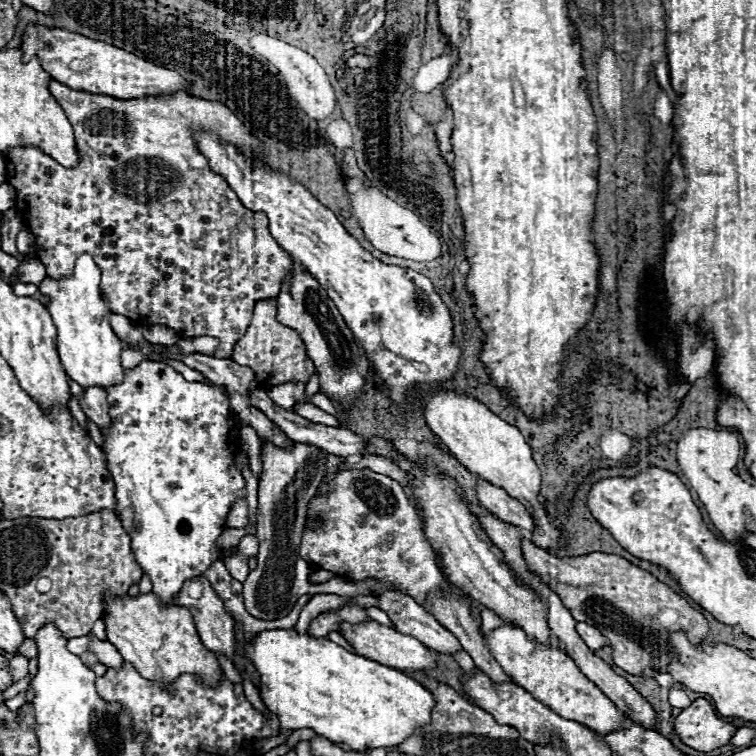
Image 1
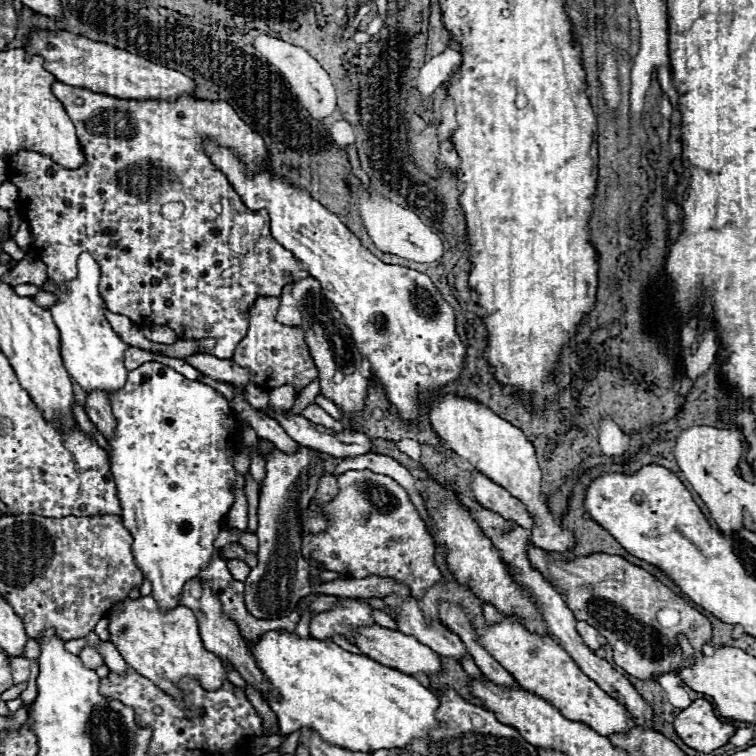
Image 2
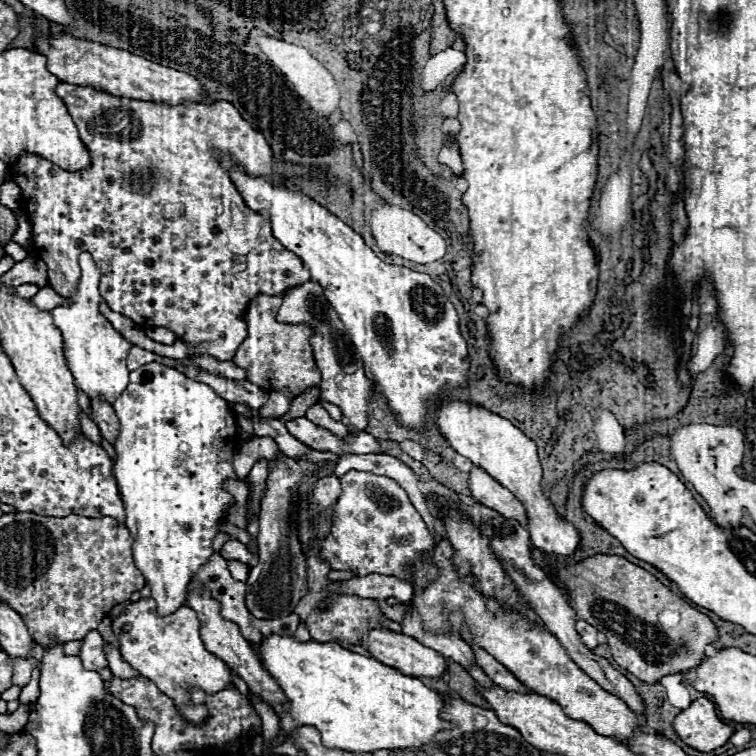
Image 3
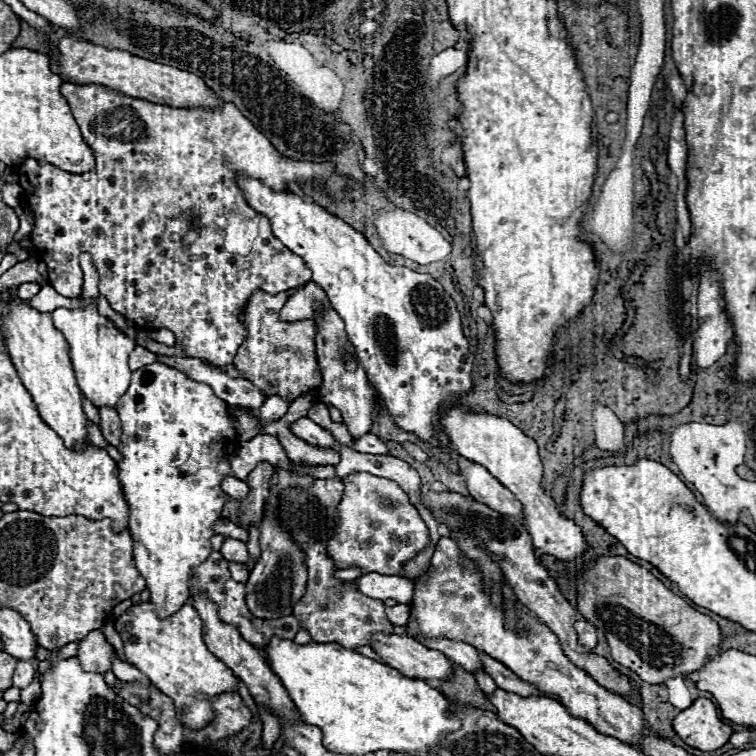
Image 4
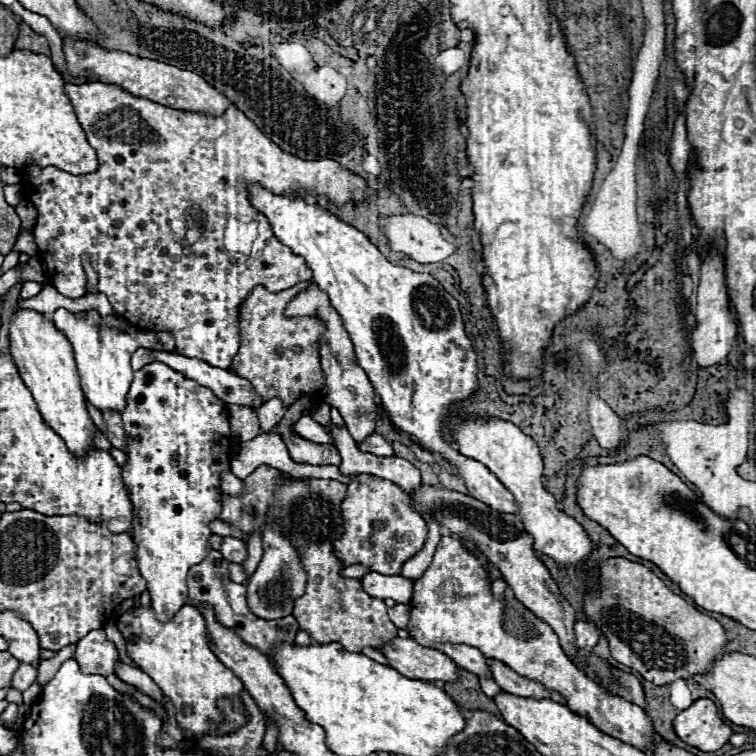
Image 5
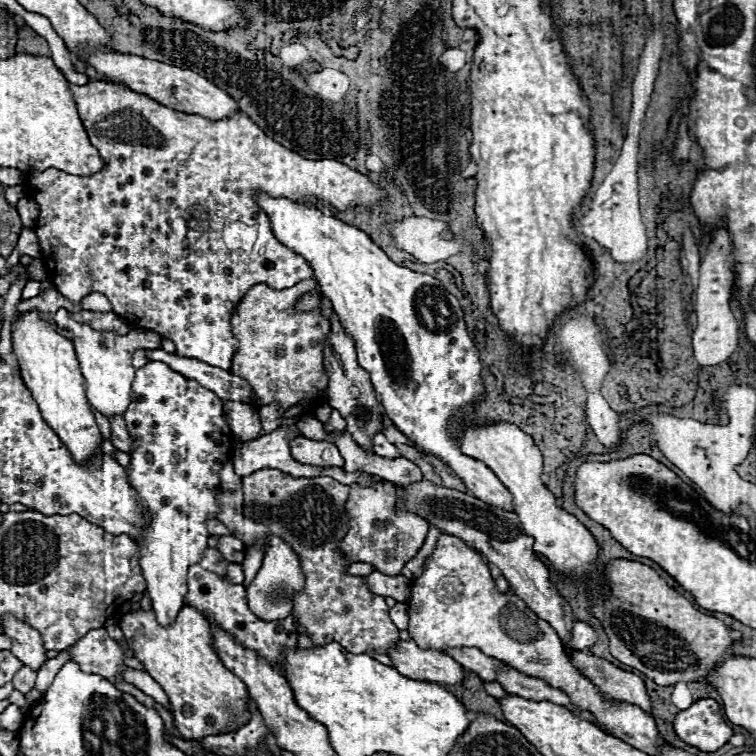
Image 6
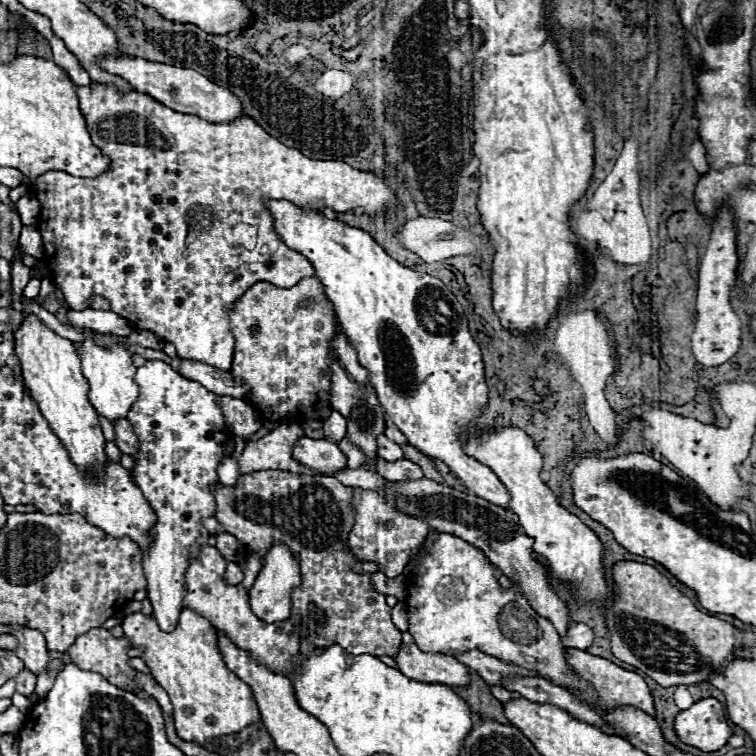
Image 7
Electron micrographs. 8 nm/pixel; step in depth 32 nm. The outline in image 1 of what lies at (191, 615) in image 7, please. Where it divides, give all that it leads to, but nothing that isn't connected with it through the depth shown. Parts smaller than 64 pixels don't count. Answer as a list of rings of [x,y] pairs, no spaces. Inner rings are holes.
[[[152,592],[150,594],[138,594],[138,596],[104,596],[104,604],[106,604],[106,608],[102,612],[102,620],[106,624],[108,642],[112,642],[118,648],[118,652],[122,654],[122,658],[126,662],[130,662],[142,676],[146,676],[148,680],[160,682],[162,686],[168,686],[180,674],[198,674],[208,684],[218,684],[218,680],[222,676],[220,664],[218,664],[216,656],[202,646],[202,642],[196,634],[194,620],[186,608],[164,606],[158,600],[158,596],[154,596]]]

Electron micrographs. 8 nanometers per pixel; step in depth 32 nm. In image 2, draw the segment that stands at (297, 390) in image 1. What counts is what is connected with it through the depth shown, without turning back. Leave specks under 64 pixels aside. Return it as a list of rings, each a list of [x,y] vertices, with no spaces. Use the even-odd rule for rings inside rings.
[[[286,384],[286,386],[272,388],[268,394],[270,394],[270,404],[272,404],[272,408],[282,410],[282,412],[288,412],[288,410],[292,408],[294,400],[300,396],[300,390],[296,390],[294,386]]]

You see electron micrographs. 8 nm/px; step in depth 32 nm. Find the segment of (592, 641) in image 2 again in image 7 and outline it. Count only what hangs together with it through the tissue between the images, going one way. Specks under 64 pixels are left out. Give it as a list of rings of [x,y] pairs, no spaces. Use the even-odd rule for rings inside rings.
[[[574,624],[562,640],[566,648],[578,648],[578,650],[586,650],[592,642],[594,642],[594,632],[586,624]]]

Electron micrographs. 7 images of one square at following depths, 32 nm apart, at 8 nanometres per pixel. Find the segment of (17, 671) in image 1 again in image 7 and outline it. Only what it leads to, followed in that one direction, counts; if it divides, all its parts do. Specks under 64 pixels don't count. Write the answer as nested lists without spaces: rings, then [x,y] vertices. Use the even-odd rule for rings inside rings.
[[[24,668],[22,672],[18,672],[18,676],[14,680],[16,680],[16,692],[20,692],[20,694],[32,694],[34,692],[34,686],[36,686],[36,674],[34,672]]]

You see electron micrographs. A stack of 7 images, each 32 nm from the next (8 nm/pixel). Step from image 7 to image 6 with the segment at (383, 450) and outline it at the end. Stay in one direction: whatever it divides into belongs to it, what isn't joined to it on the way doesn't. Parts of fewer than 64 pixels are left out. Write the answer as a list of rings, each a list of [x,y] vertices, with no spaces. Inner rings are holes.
[[[376,434],[376,436],[372,438],[372,452],[374,452],[376,456],[382,456],[382,458],[398,458],[398,456],[400,456],[398,450],[394,448],[394,444],[390,444],[390,442],[384,438],[384,434]]]

